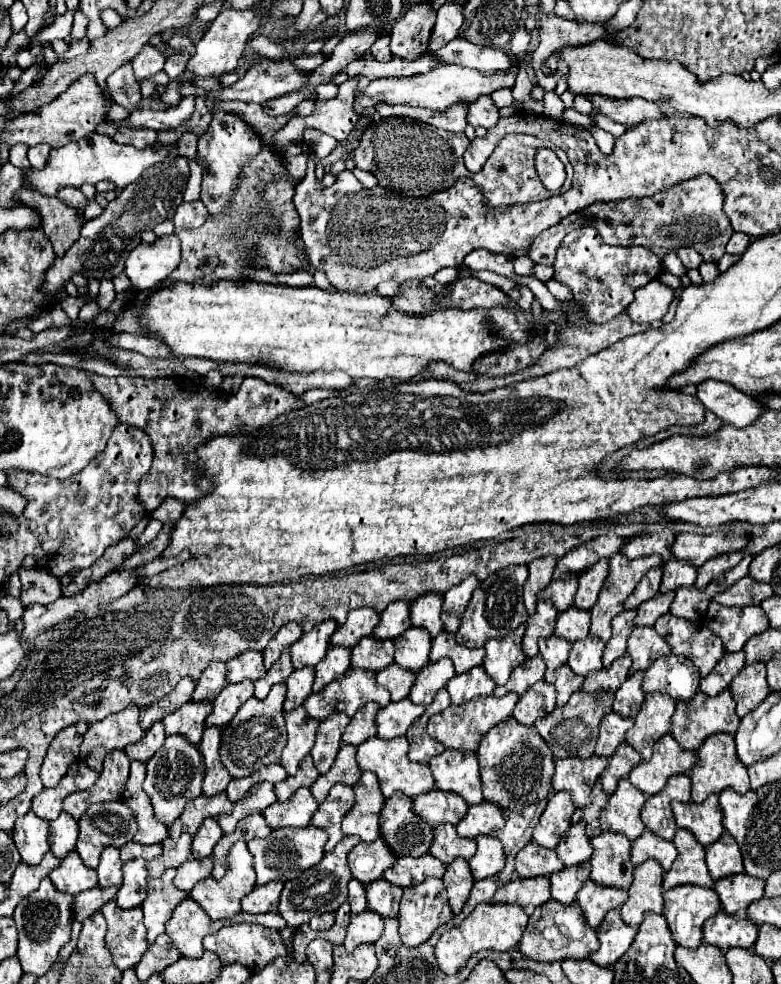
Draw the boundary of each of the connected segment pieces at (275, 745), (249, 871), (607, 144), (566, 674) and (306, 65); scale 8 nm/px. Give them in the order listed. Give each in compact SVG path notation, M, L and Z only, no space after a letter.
M276 684L264 700L250 698L232 718L232 722L222 728L220 756L230 776L234 778L250 776L262 766L280 762L282 748L286 746L286 726L284 726L284 708L282 708L284 696L286 696L286 684Z
M238 840L228 856L228 872L222 880L214 880L214 878L206 878L200 884L194 886L194 890L190 892L190 896L206 910L206 914L212 920L220 920L220 918L232 918L240 912L240 900L252 892L252 888L256 886L256 876L254 876L254 868L252 868L252 856L248 854L246 842Z
M599 128L590 130L590 133L592 134L602 153L610 155L613 152L616 139L611 133Z
M568 664L556 668L556 682L554 682L556 694L558 694L556 696L556 706L564 706L568 702L568 698L582 688L582 682L584 682L584 678L582 676L576 676L568 668Z
M316 52L316 54L306 54L306 56L300 56L300 58L296 58L294 60L294 66L296 68L302 68L302 70L314 70L314 68L318 68L320 64L322 64L322 60L326 60L328 58L328 54L326 52Z

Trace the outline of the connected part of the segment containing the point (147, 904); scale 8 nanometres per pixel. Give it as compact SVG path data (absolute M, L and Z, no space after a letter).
M174 868L162 872L158 878L148 878L148 898L144 900L144 926L148 928L148 944L152 944L166 930L166 922L170 920L174 908L186 898L182 890L178 890L172 880L176 876Z

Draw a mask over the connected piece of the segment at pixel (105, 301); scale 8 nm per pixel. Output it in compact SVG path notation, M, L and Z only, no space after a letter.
M102 280L102 282L100 282L98 300L96 300L98 306L100 306L100 310L106 310L106 308L112 304L114 296L116 296L116 292L114 292L114 284L112 284L112 280Z

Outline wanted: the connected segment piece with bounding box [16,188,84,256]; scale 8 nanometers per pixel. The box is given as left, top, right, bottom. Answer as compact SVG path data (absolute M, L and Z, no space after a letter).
M20 188L16 200L22 200L22 204L28 204L30 208L40 208L42 230L52 240L56 256L64 256L64 252L80 238L84 220L78 208L70 208L52 196L40 196L40 192L28 192L28 188Z

